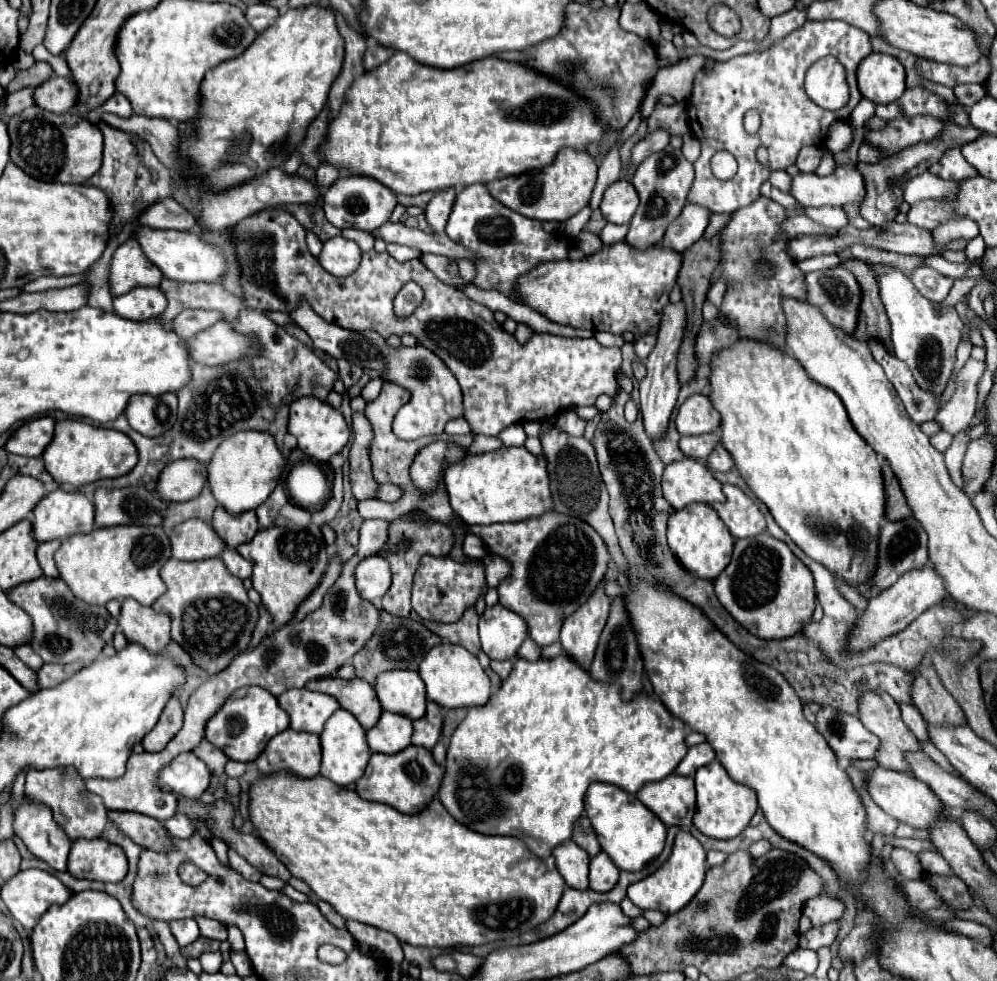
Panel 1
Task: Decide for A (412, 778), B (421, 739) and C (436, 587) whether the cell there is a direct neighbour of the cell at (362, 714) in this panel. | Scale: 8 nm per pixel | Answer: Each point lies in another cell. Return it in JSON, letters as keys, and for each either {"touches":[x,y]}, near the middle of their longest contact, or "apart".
{"A":"apart","B":"apart","C":"apart"}

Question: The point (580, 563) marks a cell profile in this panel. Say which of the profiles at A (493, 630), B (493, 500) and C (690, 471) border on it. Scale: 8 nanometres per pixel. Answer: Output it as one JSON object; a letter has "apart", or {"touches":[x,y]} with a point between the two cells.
{"A":{"touches":[517,613]},"B":{"touches":[512,521]},"C":"apart"}

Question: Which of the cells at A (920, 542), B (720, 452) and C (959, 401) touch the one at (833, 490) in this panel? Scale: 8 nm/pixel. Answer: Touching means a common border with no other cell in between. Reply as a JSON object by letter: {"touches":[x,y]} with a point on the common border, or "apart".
{"A":{"touches":[877,558]},"B":{"touches":[729,453]},"C":"apart"}

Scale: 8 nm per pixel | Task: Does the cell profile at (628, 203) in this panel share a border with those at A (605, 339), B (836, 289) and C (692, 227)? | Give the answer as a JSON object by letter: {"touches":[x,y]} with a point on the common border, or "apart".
{"A":"apart","B":"apart","C":"apart"}

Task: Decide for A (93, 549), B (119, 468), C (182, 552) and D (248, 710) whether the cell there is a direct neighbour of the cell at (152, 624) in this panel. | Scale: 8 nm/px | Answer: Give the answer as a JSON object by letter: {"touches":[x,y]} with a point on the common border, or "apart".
{"A":{"touches":[137,601]},"B":"apart","C":"apart","D":"apart"}

